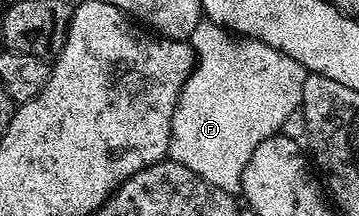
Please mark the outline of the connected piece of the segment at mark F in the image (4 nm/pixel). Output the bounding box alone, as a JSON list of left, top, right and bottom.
[168,19,307,195]

